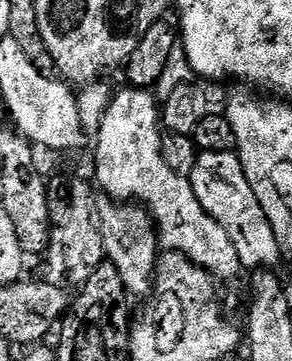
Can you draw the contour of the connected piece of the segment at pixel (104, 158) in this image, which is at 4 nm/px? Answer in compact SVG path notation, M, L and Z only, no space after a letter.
M129 86L123 89L123 92L113 93L108 110L96 129L98 145L94 148L94 172L98 175L97 187L103 193L106 191L111 201L137 201L139 205L145 206L150 213L150 219L154 222L154 227L158 230L158 238L165 251L183 252L189 260L199 264L219 281L232 279L237 272L243 271L240 258L236 254L236 246L232 246L232 238L228 238L228 234L224 234L224 226L220 226L220 222L213 220L204 210L204 206L200 206L189 179L176 174L172 166L164 162L162 157L164 132L160 127L160 104L155 93L145 88Z

